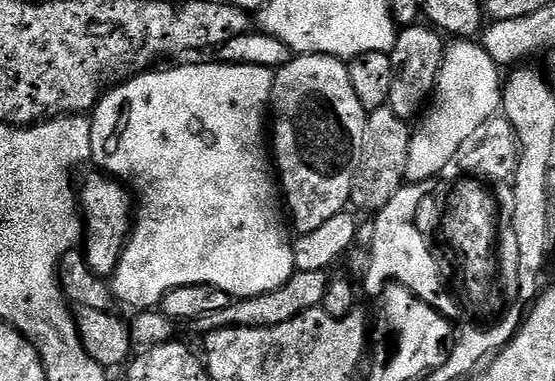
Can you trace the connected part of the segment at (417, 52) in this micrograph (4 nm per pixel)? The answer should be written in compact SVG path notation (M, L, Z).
M423 22L412 24L396 35L395 45L390 52L393 62L393 90L389 90L387 107L402 120L414 121L428 107L443 65L445 43L443 44L442 39L444 37L434 27Z

